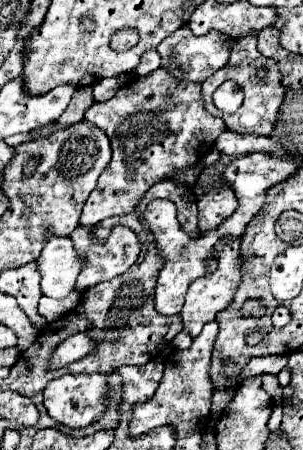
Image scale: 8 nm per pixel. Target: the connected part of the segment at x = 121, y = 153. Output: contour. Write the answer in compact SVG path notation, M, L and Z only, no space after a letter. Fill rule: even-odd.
M157 68L143 78L131 78L107 102L93 102L85 112L85 120L101 126L109 136L113 158L83 206L83 226L95 226L109 216L133 212L153 184L197 164L213 148L217 136L225 132L225 122L201 108L201 84L177 80L165 68Z

